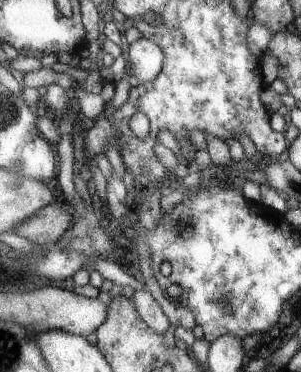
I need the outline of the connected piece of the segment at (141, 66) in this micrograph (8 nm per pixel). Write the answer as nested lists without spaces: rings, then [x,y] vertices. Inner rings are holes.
[[[145,36],[133,42],[127,53],[129,73],[134,77],[134,82],[149,83],[161,73],[165,54],[161,47]]]

